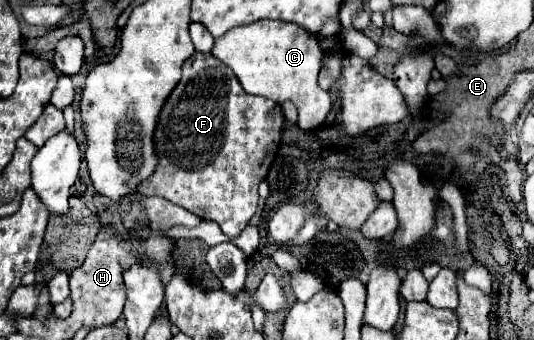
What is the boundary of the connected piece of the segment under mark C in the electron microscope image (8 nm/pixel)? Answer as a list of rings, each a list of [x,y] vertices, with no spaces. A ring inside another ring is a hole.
[[[261,20],[249,26],[233,28],[216,39],[212,54],[221,62],[231,64],[247,94],[263,96],[277,104],[291,100],[299,110],[297,124],[301,130],[319,128],[331,112],[331,94],[317,86],[323,50],[317,44],[317,36],[305,32],[305,28],[297,24]]]

